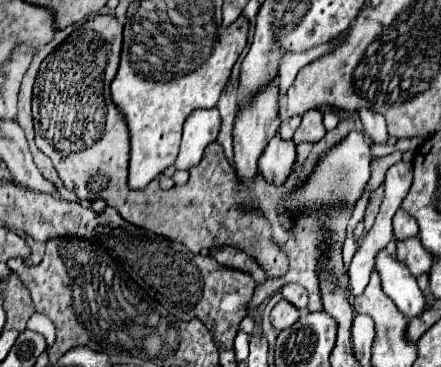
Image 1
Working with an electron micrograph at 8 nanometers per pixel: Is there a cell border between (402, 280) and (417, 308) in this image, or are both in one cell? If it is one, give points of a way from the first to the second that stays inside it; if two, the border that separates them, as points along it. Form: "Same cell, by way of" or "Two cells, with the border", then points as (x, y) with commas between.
Same cell, by way of (409, 294)

